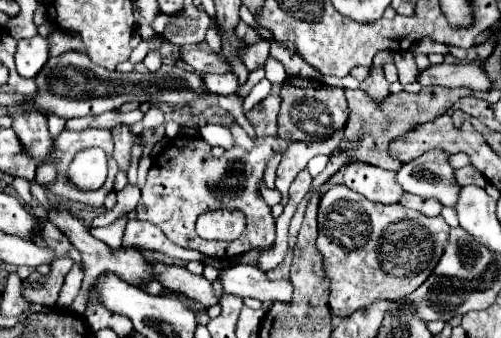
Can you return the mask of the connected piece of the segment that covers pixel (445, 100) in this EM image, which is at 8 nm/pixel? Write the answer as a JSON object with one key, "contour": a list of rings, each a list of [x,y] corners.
{"contour":[[[423,87],[419,93],[407,93],[401,91],[397,95],[389,95],[383,101],[375,101],[371,99],[365,91],[357,89],[347,89],[345,97],[349,103],[349,121],[345,127],[345,137],[341,147],[333,153],[331,161],[327,163],[327,167],[313,179],[313,187],[319,187],[321,183],[325,183],[341,165],[347,163],[347,157],[353,157],[355,161],[363,161],[363,163],[371,163],[383,169],[391,169],[391,171],[399,171],[401,163],[397,159],[393,159],[387,151],[389,143],[393,139],[397,139],[399,135],[405,135],[409,129],[433,121],[435,117],[443,115],[457,99],[471,95],[473,89],[469,87]]]}

